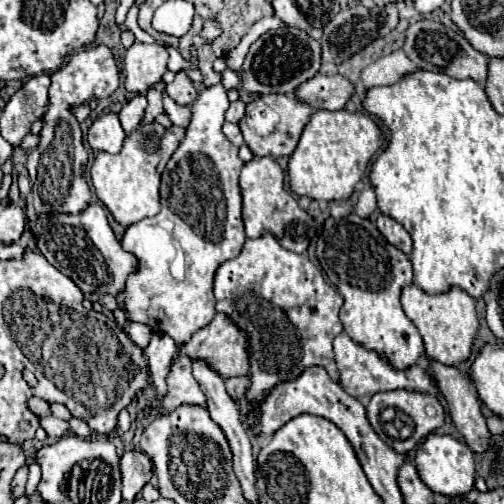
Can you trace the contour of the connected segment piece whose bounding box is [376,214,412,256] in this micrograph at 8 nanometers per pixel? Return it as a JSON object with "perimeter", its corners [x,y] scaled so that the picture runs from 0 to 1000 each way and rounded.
{"perimeter":[[[762,425],[750,429],[746,444],[750,444],[750,456],[758,460],[758,468],[762,468],[778,488],[794,492],[806,508],[813,508],[813,500],[817,500],[817,472],[813,472],[813,464],[798,452],[798,444],[790,444],[782,433],[762,429]]]}

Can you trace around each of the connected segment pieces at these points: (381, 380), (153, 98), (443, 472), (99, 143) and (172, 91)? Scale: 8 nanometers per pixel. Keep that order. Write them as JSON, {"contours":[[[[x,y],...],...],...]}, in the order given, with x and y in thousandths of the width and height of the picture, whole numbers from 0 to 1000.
{"contours":[[[[675,659],[663,671],[663,702],[667,702],[667,718],[671,718],[671,734],[675,734],[675,762],[679,770],[702,786],[702,790],[722,790],[722,782],[746,782],[746,778],[766,778],[766,774],[786,774],[786,770],[810,770],[810,774],[833,774],[833,778],[849,778],[849,782],[865,782],[865,766],[861,754],[853,750],[849,734],[849,714],[833,714],[821,722],[821,730],[806,730],[798,738],[790,738],[770,714],[766,706],[718,690],[718,683],[702,679],[687,659]]],[[[298,175],[290,194],[294,194],[294,214],[290,214],[286,242],[306,242],[306,234],[317,222],[325,222],[325,214],[321,214],[321,179],[317,175]]],[[[865,857],[853,861],[825,889],[821,917],[825,917],[829,944],[857,976],[881,984],[909,984],[909,980],[929,980],[940,968],[940,901],[925,881],[909,877],[889,861],[865,861]]],[[[214,222],[183,242],[175,254],[175,286],[183,290],[187,302],[210,298],[222,306],[234,306],[242,294],[242,282],[250,274],[250,262],[238,250],[234,226]]],[[[369,139],[349,143],[349,155],[341,167],[329,171],[329,183],[349,206],[365,206],[365,210],[377,210],[393,190],[393,183],[389,183],[377,151],[369,147]]]]}

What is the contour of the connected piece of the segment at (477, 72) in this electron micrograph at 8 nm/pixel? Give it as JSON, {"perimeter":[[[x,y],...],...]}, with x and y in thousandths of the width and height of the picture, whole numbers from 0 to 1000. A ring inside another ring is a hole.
{"perimeter":[[[841,36],[829,40],[821,48],[810,52],[806,60],[806,83],[802,83],[802,107],[833,135],[841,139],[857,139],[857,143],[877,143],[889,147],[897,155],[921,159],[921,155],[937,155],[948,167],[964,163],[964,147],[968,147],[968,111],[960,103],[948,103],[933,91],[933,83],[925,79],[925,71],[917,71],[917,63],[897,60],[889,52],[881,52],[877,44]]]}

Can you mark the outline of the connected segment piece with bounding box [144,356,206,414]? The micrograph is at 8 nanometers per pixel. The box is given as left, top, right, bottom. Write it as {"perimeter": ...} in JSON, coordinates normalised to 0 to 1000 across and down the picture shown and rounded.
{"perimeter":[[[349,706],[345,722],[337,730],[337,742],[329,750],[329,762],[333,762],[333,778],[325,786],[313,786],[313,802],[294,806],[286,813],[290,821],[306,821],[310,813],[329,821],[361,802],[409,806],[409,786],[397,774],[393,758],[385,754],[377,714],[369,706]]]}

